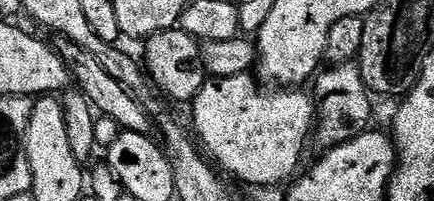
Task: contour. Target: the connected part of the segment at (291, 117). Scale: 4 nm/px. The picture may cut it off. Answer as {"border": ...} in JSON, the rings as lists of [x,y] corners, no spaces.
{"border":[[[241,73],[207,79],[192,102],[193,136],[223,174],[231,173],[250,185],[289,182],[303,168],[306,140],[311,140],[316,125],[316,106],[309,92],[294,87],[263,87],[252,78],[250,73]]]}

